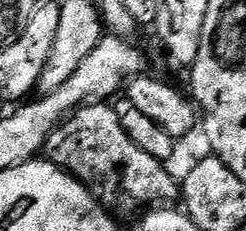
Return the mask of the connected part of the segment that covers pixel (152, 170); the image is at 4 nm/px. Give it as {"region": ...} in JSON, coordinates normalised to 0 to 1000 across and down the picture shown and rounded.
{"region":[[[366,446],[297,476],[191,602],[175,662],[232,727],[264,736],[325,801],[341,801],[350,827],[407,887],[423,887],[431,909],[557,900],[569,909],[577,896],[622,896],[642,879],[703,879],[715,874],[703,866],[724,866],[728,784],[687,753],[691,719],[646,688],[614,688],[598,654],[565,654],[549,602],[533,602],[533,584],[500,567],[500,532],[484,532],[484,498],[455,450]]]}

